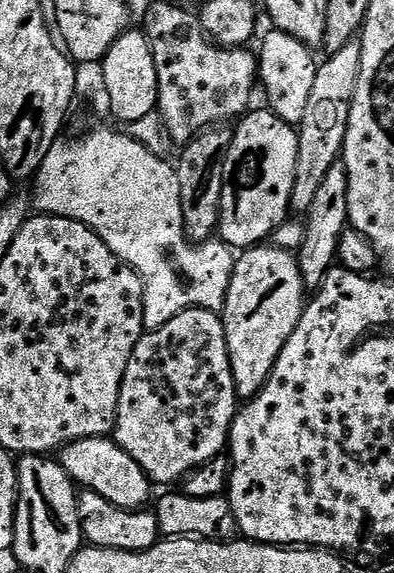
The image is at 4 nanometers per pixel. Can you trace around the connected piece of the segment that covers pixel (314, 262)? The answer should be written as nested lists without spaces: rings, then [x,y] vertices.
[[[338,160],[335,164],[331,164],[331,168],[323,180],[323,185],[315,195],[305,222],[305,239],[301,249],[295,254],[299,272],[305,281],[306,291],[316,292],[323,284],[327,272],[334,269],[337,262],[337,245],[348,226],[347,168],[344,161]]]

